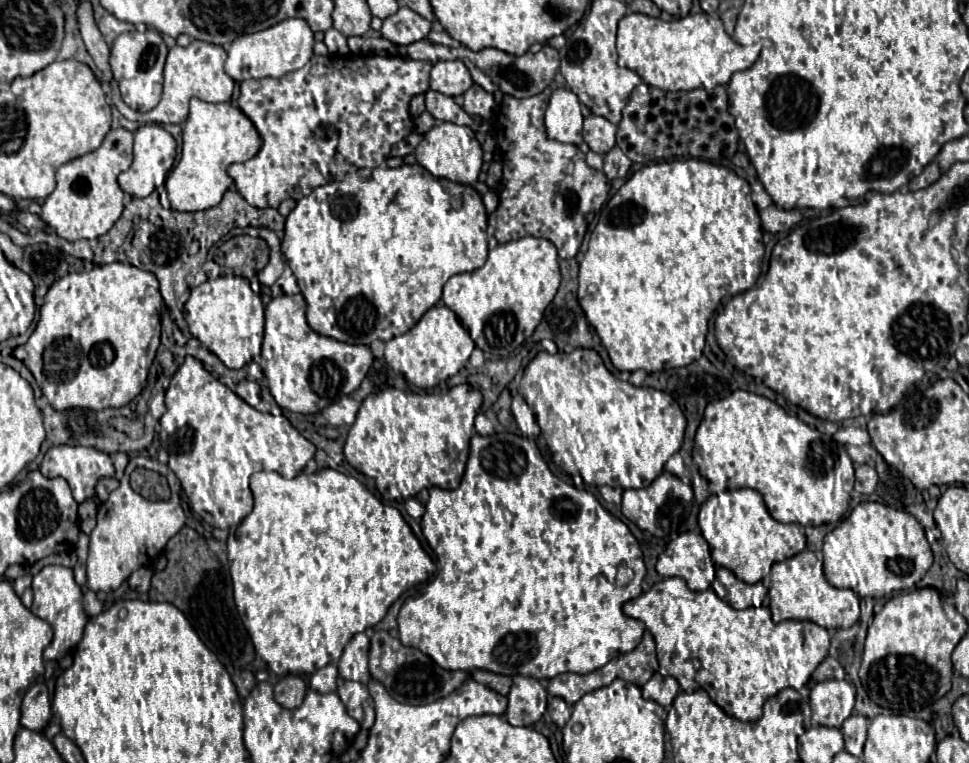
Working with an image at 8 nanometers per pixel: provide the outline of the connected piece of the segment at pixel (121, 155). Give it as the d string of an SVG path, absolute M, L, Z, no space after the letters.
M126 128L110 130L98 150L74 158L58 168L56 190L44 200L40 212L40 218L48 224L50 232L74 242L82 238L94 240L114 226L124 208L124 192L120 190L116 178L132 164L132 138L134 134Z

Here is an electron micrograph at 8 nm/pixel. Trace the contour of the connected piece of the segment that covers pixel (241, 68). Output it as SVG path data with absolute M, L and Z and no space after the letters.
M286 18L276 26L236 38L228 46L228 58L224 70L236 82L250 78L266 78L266 76L280 78L304 66L312 58L312 48L314 48L314 32L310 30L308 22L302 18Z

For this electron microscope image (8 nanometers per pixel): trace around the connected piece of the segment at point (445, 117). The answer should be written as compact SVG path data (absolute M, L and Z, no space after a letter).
M428 90L424 94L426 98L426 110L440 122L454 122L454 124L464 124L464 126L472 126L472 118L462 110L462 106L458 106L450 96L444 96L440 92Z

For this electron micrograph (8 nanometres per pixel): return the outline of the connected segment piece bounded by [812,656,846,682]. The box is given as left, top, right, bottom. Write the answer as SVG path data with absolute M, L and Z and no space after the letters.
M828 656L816 670L814 670L814 674L812 674L812 678L814 680L824 680L824 678L844 678L846 676L846 672L844 672L844 668L840 666L840 662L838 660L834 660L832 656Z

